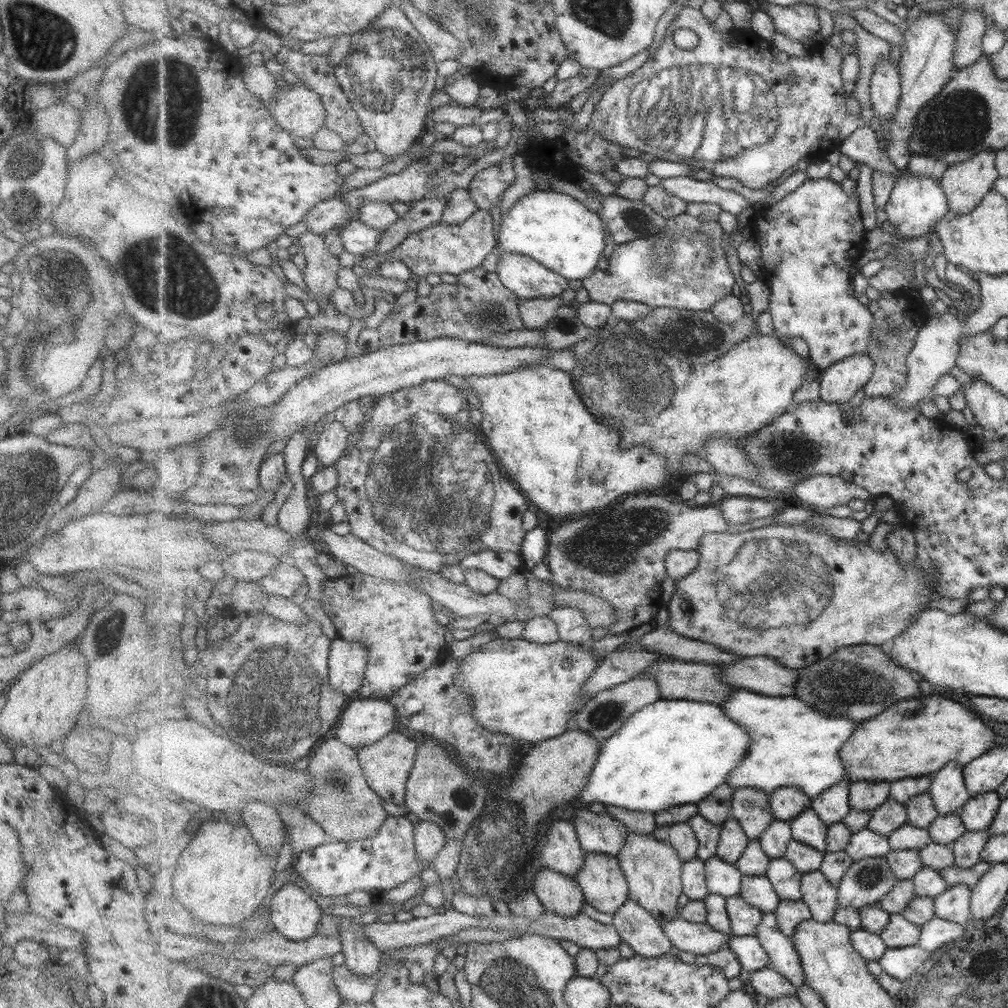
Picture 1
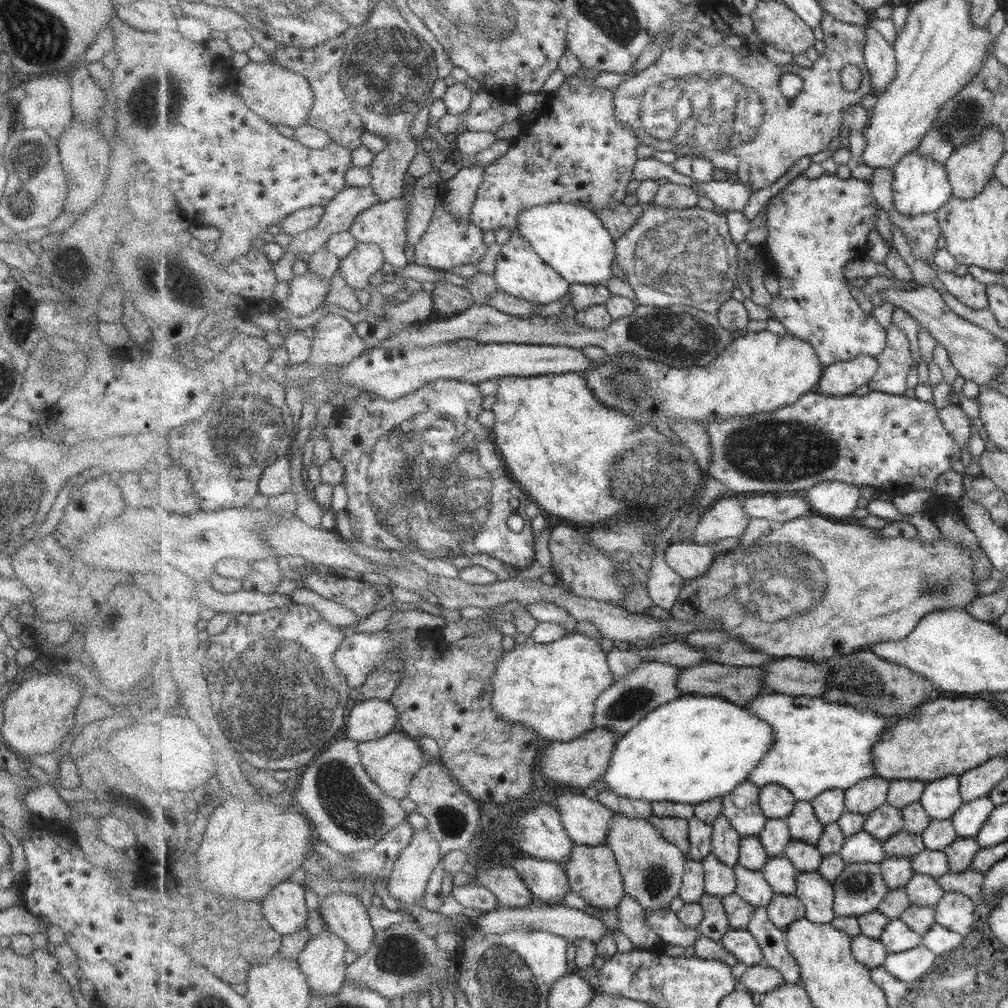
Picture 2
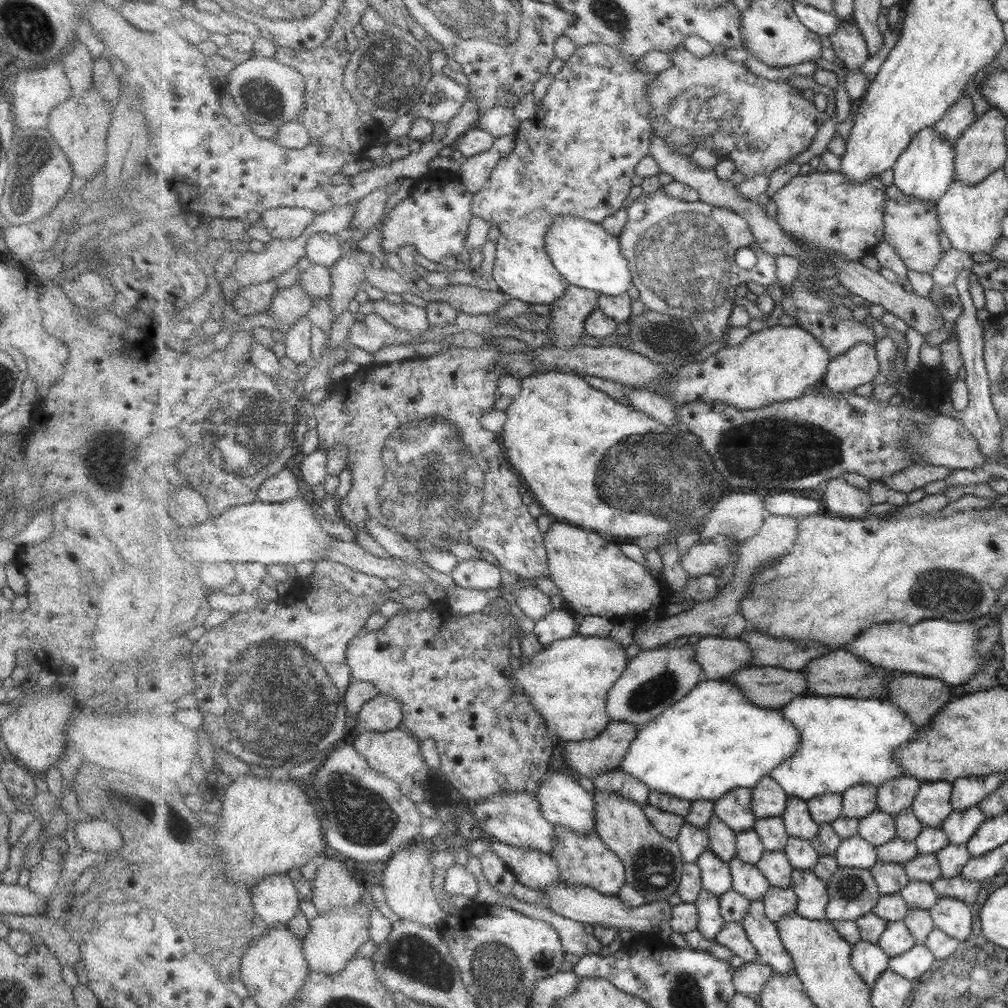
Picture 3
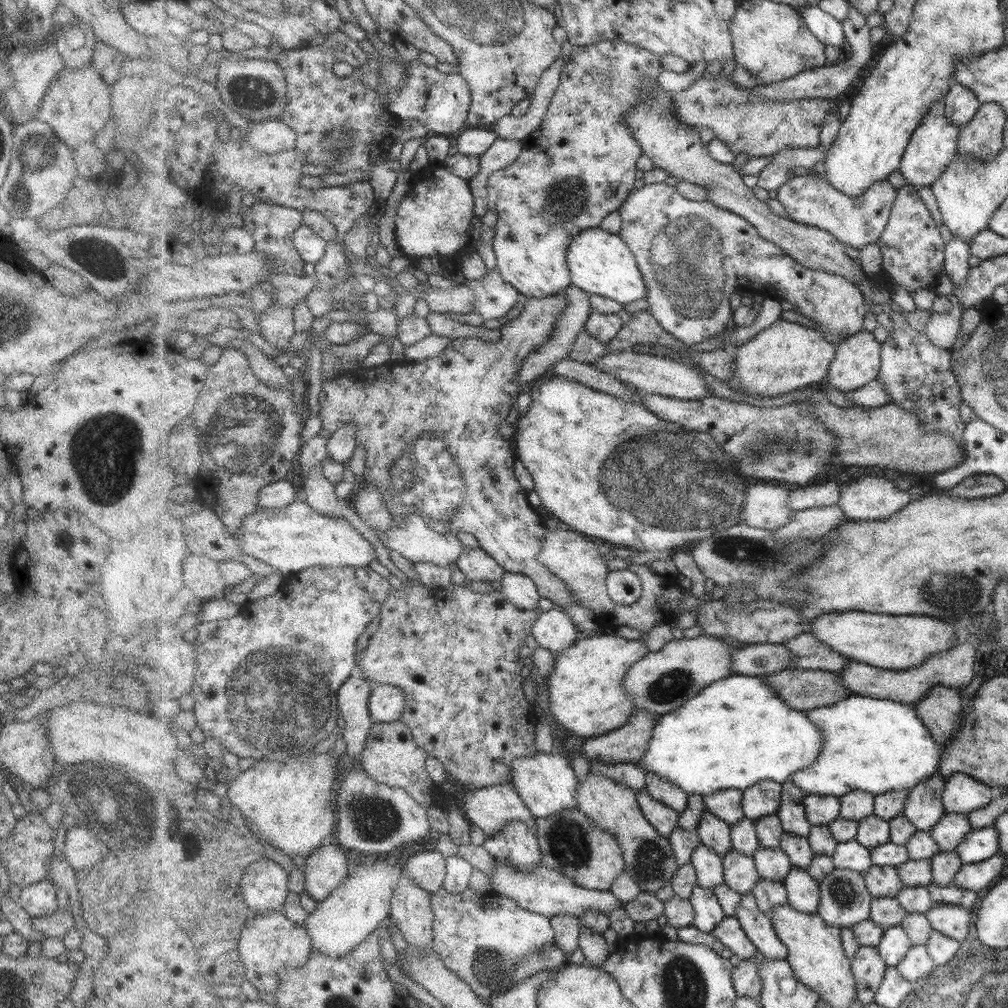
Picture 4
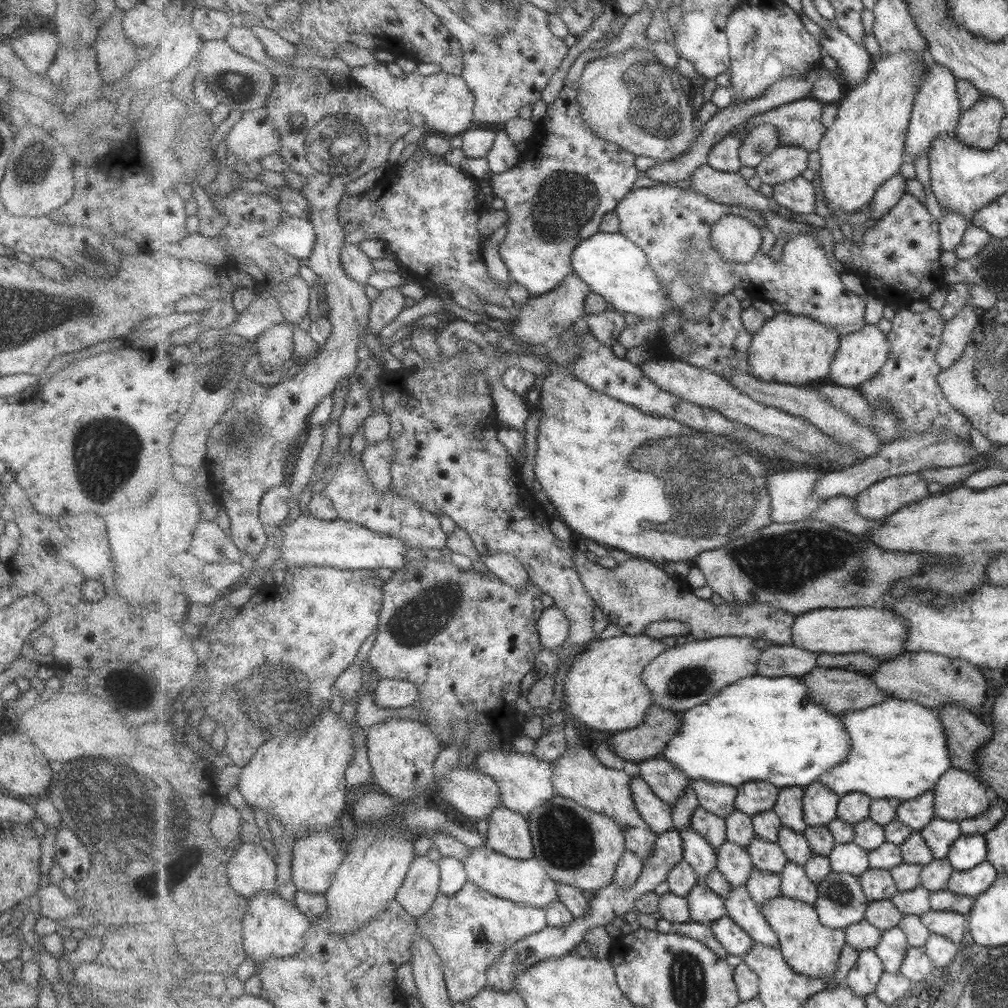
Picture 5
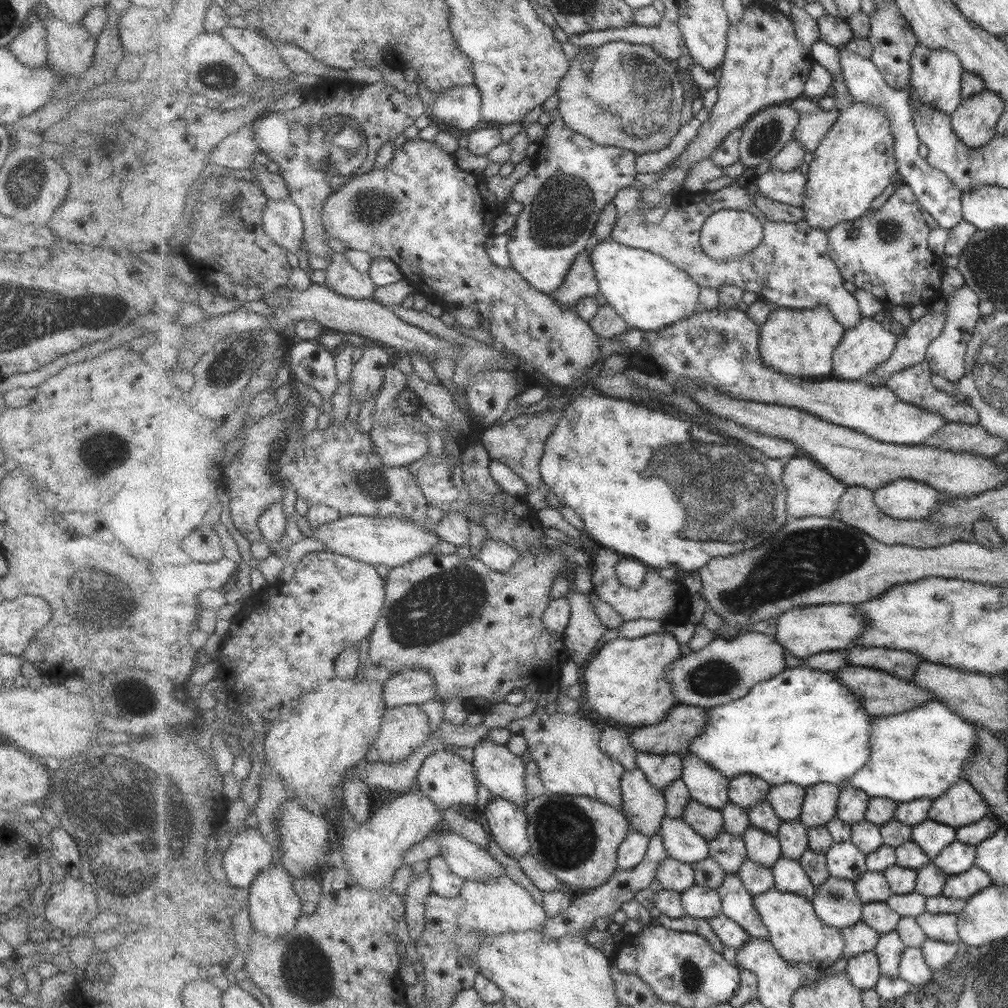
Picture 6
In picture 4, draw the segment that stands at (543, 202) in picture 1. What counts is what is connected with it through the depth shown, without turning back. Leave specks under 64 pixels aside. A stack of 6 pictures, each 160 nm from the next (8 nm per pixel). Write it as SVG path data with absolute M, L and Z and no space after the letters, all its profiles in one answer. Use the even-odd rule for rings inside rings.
M597 228L583 231L573 239L567 253L572 285L587 293L607 297L622 305L648 298L649 288L635 254L617 233Z

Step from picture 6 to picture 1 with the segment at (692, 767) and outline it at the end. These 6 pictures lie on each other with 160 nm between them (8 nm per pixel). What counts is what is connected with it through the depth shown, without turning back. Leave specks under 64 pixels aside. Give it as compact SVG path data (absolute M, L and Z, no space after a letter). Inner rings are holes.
M753 787L734 789L734 816L751 839L759 839L775 820L771 798L766 792Z

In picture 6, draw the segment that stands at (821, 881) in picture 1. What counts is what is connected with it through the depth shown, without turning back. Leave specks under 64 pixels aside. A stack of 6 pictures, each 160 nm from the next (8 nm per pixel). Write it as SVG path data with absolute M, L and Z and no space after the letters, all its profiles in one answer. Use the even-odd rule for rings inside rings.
M781 857L771 869L776 882L775 889L806 896L813 900L817 887L812 883L800 861Z

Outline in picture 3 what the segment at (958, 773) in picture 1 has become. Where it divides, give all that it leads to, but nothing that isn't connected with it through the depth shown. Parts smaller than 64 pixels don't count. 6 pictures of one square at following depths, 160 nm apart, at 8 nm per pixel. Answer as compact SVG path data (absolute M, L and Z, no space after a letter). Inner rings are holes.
M949 781L922 783L912 808L925 827L941 827L953 814L953 789L954 786Z

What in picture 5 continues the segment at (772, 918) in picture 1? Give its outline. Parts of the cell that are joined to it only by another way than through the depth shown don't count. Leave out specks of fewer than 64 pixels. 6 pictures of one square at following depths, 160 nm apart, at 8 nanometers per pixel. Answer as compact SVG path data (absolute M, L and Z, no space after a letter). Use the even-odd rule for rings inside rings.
M746 884L732 887L725 899L728 915L751 935L755 943L776 946L775 948L779 946L777 932L765 918L761 906L752 899Z

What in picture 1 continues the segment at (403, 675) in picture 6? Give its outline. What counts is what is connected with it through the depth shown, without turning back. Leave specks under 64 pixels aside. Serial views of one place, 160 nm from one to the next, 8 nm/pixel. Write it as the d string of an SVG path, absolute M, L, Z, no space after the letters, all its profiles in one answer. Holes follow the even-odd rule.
M363 699L351 702L338 727L337 740L357 750L379 743L397 726L397 712L390 700Z

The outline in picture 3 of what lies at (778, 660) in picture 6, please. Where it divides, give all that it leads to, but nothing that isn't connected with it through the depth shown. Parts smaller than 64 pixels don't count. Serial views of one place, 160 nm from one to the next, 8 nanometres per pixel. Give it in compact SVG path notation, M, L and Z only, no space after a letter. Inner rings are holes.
M667 645L639 652L629 664L623 677L609 694L607 712L613 721L631 721L641 728L651 723L665 710L684 700L704 680L703 668L697 660L696 645L682 647Z

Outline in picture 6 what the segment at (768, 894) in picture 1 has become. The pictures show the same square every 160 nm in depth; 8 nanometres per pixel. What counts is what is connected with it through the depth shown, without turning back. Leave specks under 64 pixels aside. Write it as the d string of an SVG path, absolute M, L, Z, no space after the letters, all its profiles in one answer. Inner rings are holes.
M725 830L710 841L710 857L714 858L729 875L739 875L739 869L748 859L745 841Z

